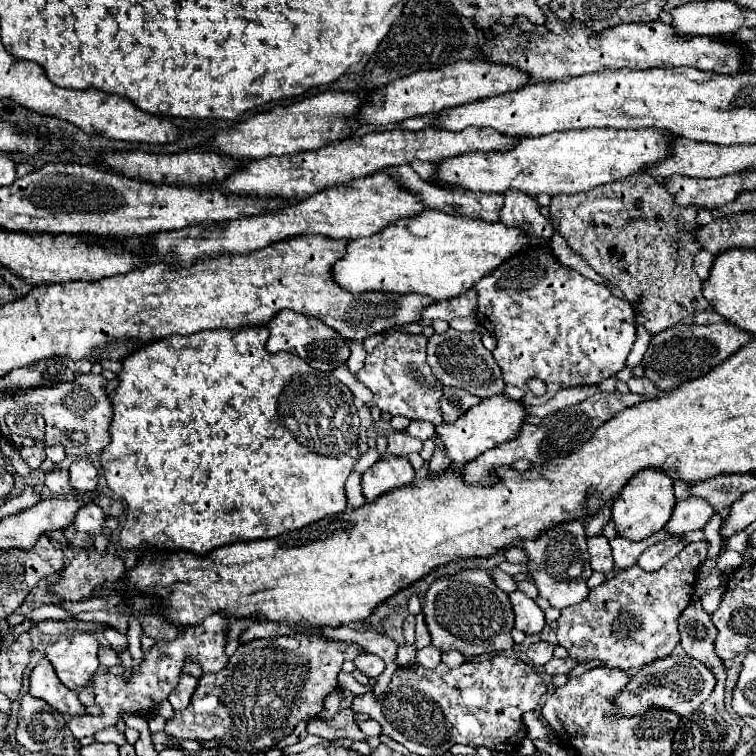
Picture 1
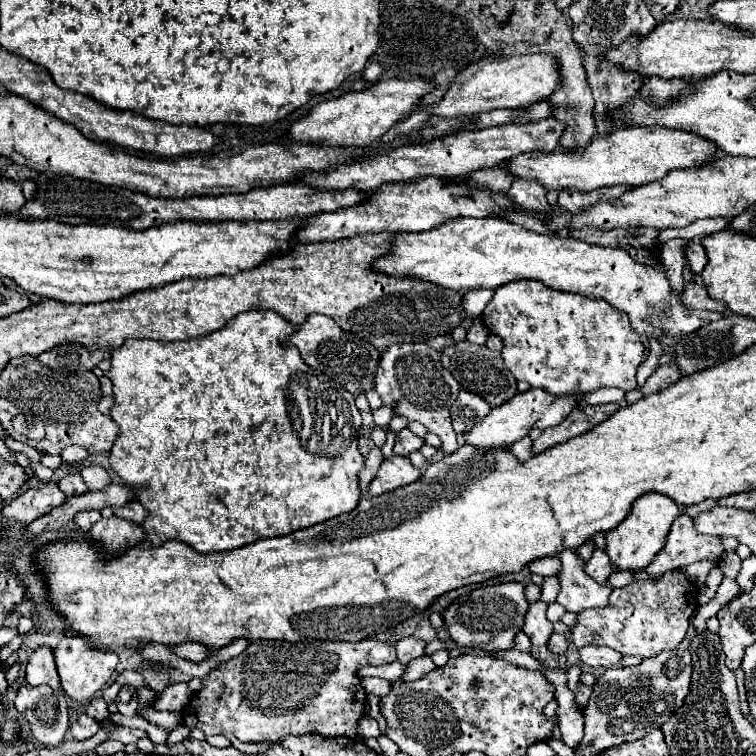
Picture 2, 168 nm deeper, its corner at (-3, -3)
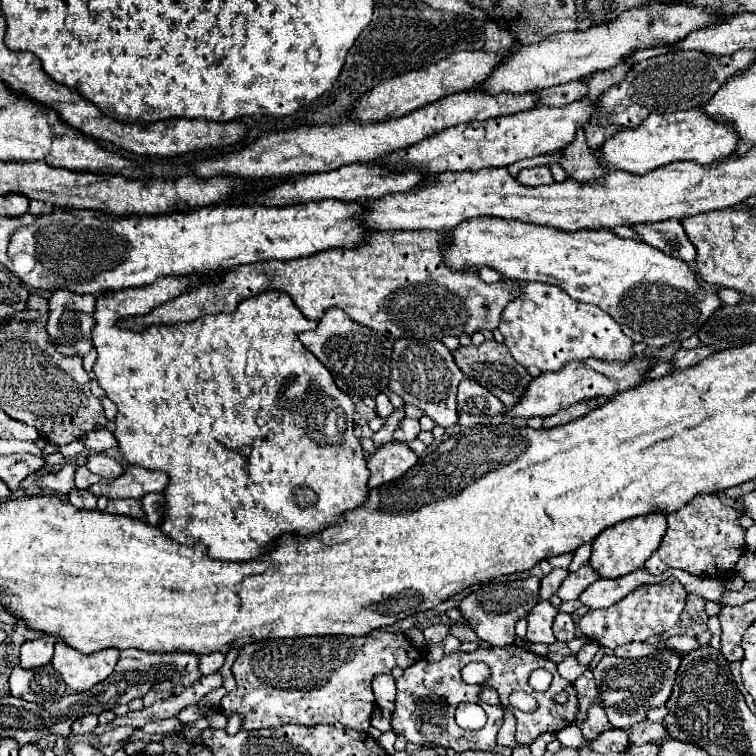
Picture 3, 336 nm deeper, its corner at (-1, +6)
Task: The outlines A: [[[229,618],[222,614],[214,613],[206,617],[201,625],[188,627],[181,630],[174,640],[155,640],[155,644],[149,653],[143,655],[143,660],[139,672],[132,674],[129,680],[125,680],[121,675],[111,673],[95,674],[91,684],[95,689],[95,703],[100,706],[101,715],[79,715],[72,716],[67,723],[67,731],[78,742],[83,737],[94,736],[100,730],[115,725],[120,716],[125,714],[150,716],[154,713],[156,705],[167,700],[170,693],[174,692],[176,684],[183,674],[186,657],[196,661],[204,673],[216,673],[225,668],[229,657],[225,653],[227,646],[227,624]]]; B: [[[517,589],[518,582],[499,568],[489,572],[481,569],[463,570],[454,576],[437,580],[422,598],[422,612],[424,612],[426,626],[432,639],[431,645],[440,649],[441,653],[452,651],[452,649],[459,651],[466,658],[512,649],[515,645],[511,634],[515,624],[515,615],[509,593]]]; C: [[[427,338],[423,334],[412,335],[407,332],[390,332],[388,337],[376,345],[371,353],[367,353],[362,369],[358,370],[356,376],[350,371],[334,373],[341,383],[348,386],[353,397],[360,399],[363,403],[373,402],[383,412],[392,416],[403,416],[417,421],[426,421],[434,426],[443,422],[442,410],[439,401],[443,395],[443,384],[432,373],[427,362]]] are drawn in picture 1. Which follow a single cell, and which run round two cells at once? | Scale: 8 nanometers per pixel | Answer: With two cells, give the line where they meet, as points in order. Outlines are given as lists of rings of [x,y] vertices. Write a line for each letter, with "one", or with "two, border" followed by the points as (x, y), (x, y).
A: one
B: two, border (489, 571), (495, 584), (508, 593)
C: two, border (355, 378), (372, 393), (373, 401)

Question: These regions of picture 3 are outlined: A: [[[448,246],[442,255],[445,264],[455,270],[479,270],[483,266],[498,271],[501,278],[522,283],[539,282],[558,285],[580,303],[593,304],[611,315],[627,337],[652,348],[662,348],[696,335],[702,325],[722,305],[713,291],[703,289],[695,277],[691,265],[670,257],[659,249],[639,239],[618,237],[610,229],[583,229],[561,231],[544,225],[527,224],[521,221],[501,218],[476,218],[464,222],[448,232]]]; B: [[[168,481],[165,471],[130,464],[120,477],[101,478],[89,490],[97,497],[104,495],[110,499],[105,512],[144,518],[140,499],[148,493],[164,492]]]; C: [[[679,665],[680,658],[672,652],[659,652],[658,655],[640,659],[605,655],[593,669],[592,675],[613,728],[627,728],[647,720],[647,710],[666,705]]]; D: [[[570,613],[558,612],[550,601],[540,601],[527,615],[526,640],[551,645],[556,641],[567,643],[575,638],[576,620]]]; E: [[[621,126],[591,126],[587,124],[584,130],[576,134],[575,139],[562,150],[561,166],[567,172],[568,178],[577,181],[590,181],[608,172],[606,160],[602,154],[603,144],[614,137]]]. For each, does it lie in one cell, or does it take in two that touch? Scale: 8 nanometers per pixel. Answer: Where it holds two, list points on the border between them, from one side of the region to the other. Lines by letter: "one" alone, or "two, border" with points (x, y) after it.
A: one
B: two, border (139, 499), (135, 497), (114, 497), (110, 500)
C: one
D: two, border (557, 611), (551, 625), (557, 640)
E: two, border (584, 130), (587, 149), (595, 160), (605, 168)

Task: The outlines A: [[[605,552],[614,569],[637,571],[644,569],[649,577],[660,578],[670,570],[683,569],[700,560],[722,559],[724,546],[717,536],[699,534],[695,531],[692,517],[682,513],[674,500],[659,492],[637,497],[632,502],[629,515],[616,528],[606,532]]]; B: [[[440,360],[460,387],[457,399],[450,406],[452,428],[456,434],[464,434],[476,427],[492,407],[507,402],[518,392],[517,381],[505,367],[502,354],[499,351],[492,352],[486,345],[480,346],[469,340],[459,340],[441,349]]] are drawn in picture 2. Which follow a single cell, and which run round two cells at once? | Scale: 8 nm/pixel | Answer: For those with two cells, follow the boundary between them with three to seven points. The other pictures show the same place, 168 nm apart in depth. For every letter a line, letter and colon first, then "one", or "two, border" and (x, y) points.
A: two, border (681, 512), (672, 521), (664, 543), (645, 568)
B: two, border (460, 389), (466, 389), (479, 395), (492, 406)

